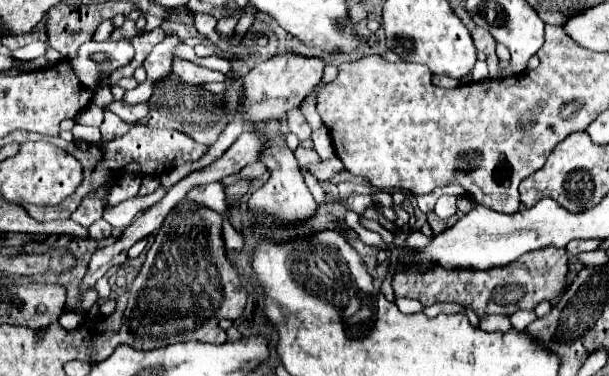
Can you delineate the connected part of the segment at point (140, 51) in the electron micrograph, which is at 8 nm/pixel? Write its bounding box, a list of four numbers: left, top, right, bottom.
[111,27,165,85]

